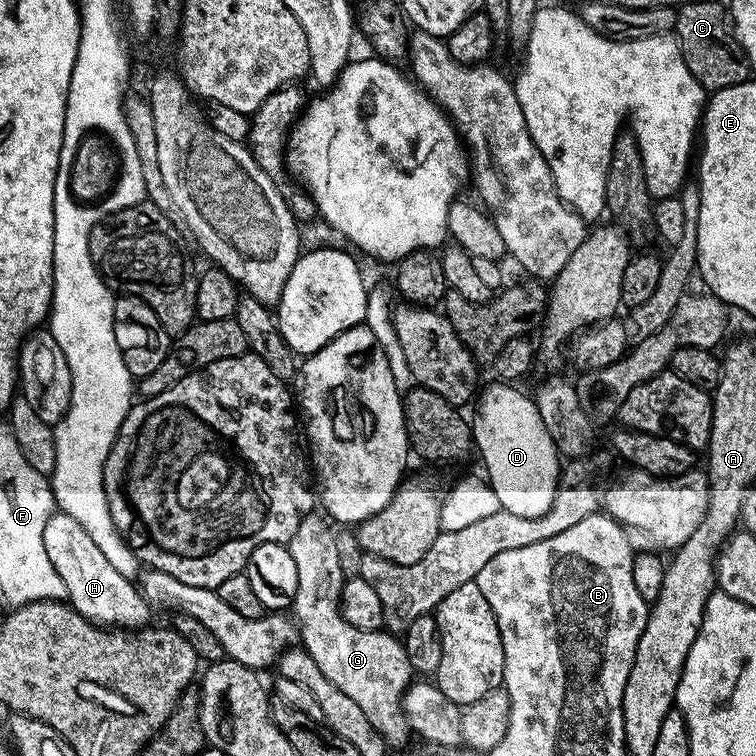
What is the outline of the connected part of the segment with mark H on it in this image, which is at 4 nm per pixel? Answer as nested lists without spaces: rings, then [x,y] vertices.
[[[53,511],[46,522],[46,554],[50,562],[54,562],[54,570],[58,570],[58,578],[66,582],[68,591],[66,600],[78,614],[92,621],[97,626],[107,626],[112,630],[139,630],[149,623],[150,607],[137,587],[132,586],[129,577],[118,574],[109,560],[102,555],[102,550],[94,546],[90,534],[74,522],[65,512]]]

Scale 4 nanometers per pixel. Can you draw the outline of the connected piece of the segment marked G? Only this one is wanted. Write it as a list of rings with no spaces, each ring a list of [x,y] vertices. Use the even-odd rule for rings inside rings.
[[[309,514],[302,518],[294,538],[287,545],[298,569],[298,594],[291,611],[298,625],[298,640],[304,651],[318,662],[318,670],[358,702],[366,718],[389,746],[409,743],[410,729],[404,717],[404,693],[413,683],[414,673],[410,658],[406,658],[403,643],[387,630],[367,632],[358,626],[350,626],[340,613],[340,592],[344,589],[345,578],[338,564],[338,549],[335,545],[337,533],[323,515]]]

